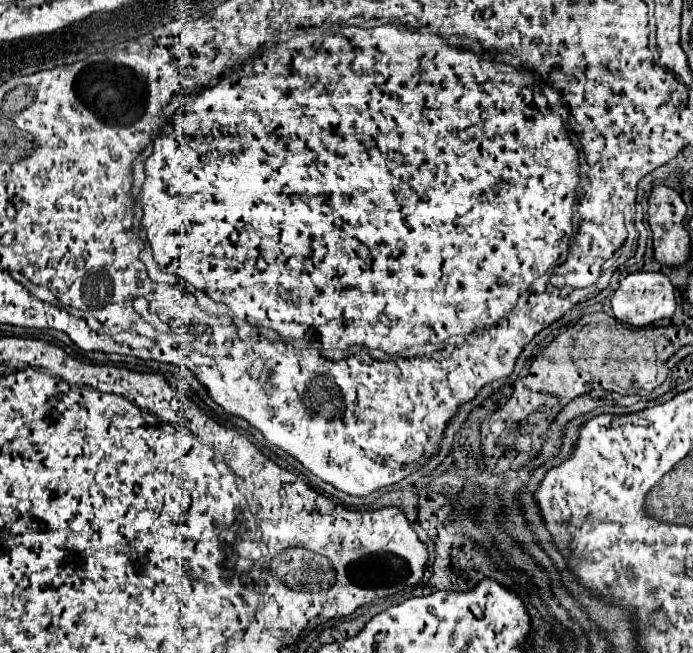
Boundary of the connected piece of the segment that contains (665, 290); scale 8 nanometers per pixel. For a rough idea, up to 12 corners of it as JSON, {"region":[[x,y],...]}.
{"region":[[634,272],[612,294],[614,316],[634,328],[674,314],[674,286]]}

